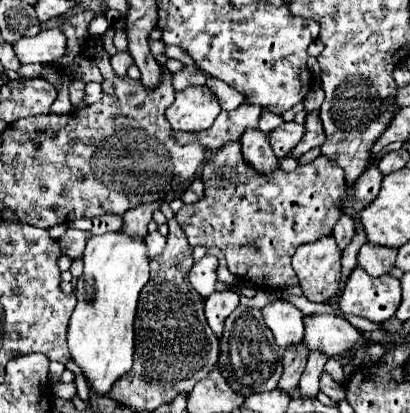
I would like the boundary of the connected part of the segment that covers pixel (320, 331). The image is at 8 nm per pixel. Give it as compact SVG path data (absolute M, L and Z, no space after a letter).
M335 315L305 317L305 339L309 349L319 349L329 357L341 357L355 349L361 341L361 331L347 319Z

